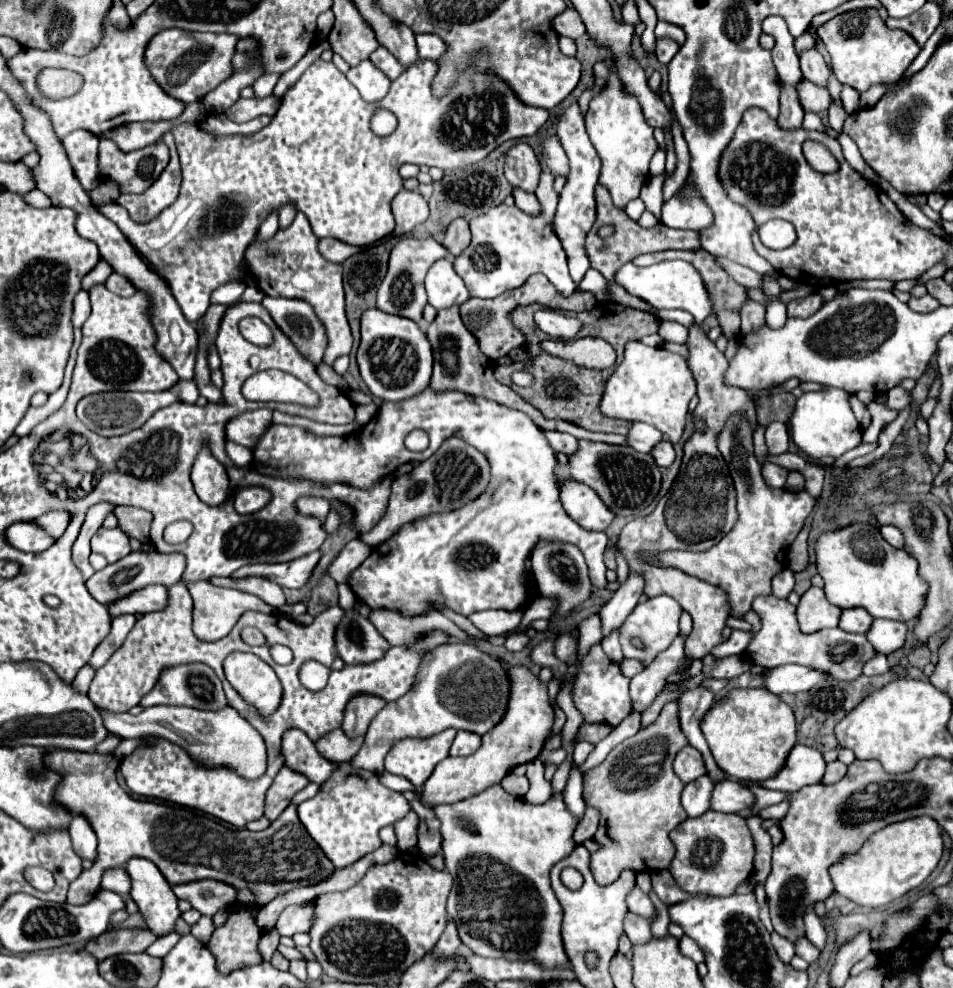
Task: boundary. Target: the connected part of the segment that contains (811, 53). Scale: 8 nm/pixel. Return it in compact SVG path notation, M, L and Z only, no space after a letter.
M816 48L800 52L800 70L802 70L806 80L810 80L814 84L820 84L820 86L826 86L830 70L826 66L824 56Z

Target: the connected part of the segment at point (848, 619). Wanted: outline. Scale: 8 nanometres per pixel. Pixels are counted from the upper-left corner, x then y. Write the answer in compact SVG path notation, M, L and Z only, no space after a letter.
M852 608L852 610L842 610L840 616L840 628L848 632L868 632L872 624L872 616L864 608Z

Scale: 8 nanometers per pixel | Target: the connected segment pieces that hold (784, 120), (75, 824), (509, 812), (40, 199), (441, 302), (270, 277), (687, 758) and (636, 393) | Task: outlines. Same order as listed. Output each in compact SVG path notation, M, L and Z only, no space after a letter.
M778 82L780 86L780 116L778 116L778 124L782 128L798 128L802 124L802 116L804 116L804 108L800 104L798 98L798 90L796 86L790 86L786 82Z
M74 816L68 830L70 830L76 854L80 854L80 858L84 860L96 862L96 836L92 828L86 824L86 820L82 816Z
M492 784L488 786L484 792L472 796L472 798L466 798L466 800L460 800L460 802L454 802L454 804L438 804L438 806L430 806L436 814L436 818L440 820L440 834L442 834L442 856L444 856L444 862L446 862L446 870L452 874L454 878L454 884L452 884L452 892L448 896L448 916L454 920L456 928L458 928L458 934L460 934L460 940L474 952L474 954L480 954L480 956L504 956L508 960L536 960L540 964L546 964L546 968L566 968L568 966L568 956L564 956L564 946L562 946L562 936L560 936L560 922L562 922L562 912L560 912L560 904L550 888L550 868L560 862L564 856L568 856L572 850L574 850L574 830L576 830L576 816L572 816L572 812L566 808L564 804L564 798L562 798L562 792L554 794L546 804L530 804L526 802L524 798L518 798L518 796L512 796L508 794L500 784Z
M30 190L26 196L24 196L24 200L30 204L30 206L34 206L34 208L48 208L52 202L50 202L50 198L48 196L44 196L44 192L40 192L40 190Z
M450 258L438 260L430 268L426 276L426 292L428 292L428 304L434 306L436 310L460 306L470 298L470 292L464 280L454 272Z
M298 212L294 222L286 230L278 230L268 240L254 238L246 250L248 272L256 280L256 286L266 296L284 296L284 298L302 298L314 306L314 312L322 320L328 332L328 348L324 362L332 364L338 356L350 354L352 350L352 332L346 318L344 288L342 288L342 266L328 262L318 252L318 238L314 236L308 218Z
M692 746L680 750L676 760L674 760L674 772L684 784L698 780L700 776L706 774L706 766L704 766L702 754L696 748L692 748Z
M628 342L624 350L624 360L610 376L606 392L600 402L600 410L610 418L646 422L660 428L672 444L682 438L688 402L696 394L696 380L680 354L668 352L666 348L650 348L642 342Z

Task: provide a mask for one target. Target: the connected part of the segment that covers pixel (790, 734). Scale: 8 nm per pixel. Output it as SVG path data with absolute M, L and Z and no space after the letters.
M764 688L732 690L706 712L702 732L718 768L746 782L762 782L776 776L796 744L796 720L792 710Z

